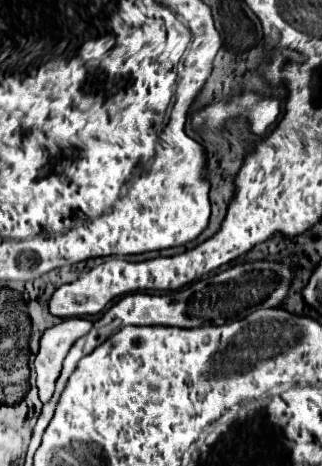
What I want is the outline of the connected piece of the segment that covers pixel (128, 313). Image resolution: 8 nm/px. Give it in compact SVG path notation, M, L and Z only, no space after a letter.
M256 261L256 263L244 263L244 265L234 265L226 271L220 271L216 275L210 275L206 279L200 279L192 285L186 285L180 291L174 293L164 293L162 297L154 295L144 295L144 293L130 293L126 297L122 297L118 303L114 303L90 329L90 333L86 333L84 337L80 337L72 349L68 351L64 365L62 365L62 373L56 381L56 391L52 395L52 399L42 407L42 413L34 425L32 437L42 437L44 429L48 427L52 415L54 415L54 407L60 399L60 393L70 377L70 373L76 369L76 363L92 353L98 345L102 345L108 337L112 337L114 333L118 333L128 321L142 327L142 325L170 325L170 327L182 327L182 329L192 329L192 327L202 327L202 325L224 325L224 323L234 323L244 319L246 315L250 315L256 309L266 309L266 307L276 307L280 305L280 301L284 301L290 281L292 281L292 271L288 265L276 263L276 261Z

